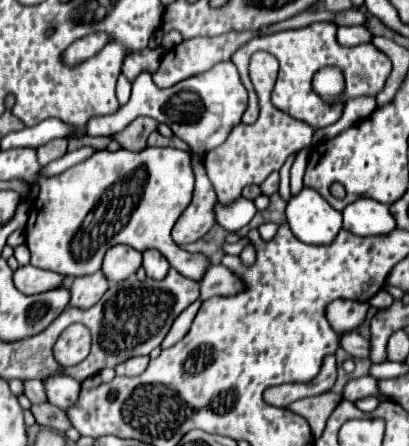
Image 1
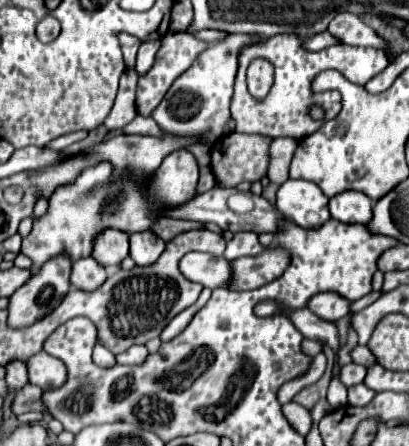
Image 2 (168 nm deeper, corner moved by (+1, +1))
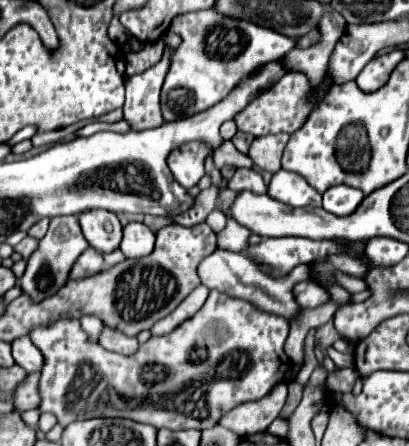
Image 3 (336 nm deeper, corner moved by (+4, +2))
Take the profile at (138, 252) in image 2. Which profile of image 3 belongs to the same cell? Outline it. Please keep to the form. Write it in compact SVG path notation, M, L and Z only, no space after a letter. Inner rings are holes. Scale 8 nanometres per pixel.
M128 223L124 227L124 237L120 243L120 251L128 259L140 259L152 253L154 249L154 233L144 223Z

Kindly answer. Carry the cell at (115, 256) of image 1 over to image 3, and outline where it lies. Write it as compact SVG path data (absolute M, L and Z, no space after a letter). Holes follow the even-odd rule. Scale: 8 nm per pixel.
M92 209L78 215L82 233L90 247L100 253L110 253L118 249L122 241L122 225L116 213L104 209Z

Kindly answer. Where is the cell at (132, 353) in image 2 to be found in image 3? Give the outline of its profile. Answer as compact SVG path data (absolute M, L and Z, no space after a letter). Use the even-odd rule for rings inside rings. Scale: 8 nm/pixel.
M106 325L102 329L98 341L104 349L114 351L114 353L122 353L122 355L132 355L138 349L138 339L136 337L128 337L122 331L106 327Z

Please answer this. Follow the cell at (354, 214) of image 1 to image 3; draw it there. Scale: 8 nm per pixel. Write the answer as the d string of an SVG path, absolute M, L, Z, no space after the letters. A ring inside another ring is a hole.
M336 185L336 187L330 187L326 193L324 193L324 203L322 207L338 217L344 217L344 215L350 215L356 211L356 207L362 203L364 199L364 193L360 193L360 189L352 189L352 187L346 187L346 185Z

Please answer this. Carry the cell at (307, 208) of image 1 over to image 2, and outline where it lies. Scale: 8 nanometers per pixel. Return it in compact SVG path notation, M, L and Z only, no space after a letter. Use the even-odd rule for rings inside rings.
M287 180L277 192L277 210L301 228L319 228L331 220L327 204L329 198L309 180Z

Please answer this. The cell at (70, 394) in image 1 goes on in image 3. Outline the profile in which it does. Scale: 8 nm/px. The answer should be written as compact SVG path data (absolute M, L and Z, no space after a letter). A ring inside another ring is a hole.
M20 337L16 341L10 343L12 345L12 357L14 361L26 371L26 373L32 373L32 371L40 371L42 365L44 365L44 357L42 353L36 349L36 345L30 341L30 337Z

